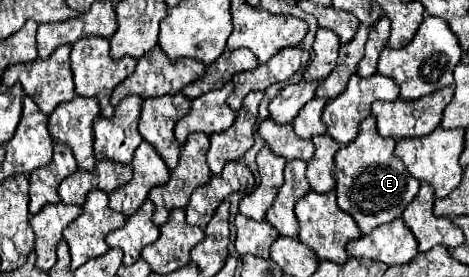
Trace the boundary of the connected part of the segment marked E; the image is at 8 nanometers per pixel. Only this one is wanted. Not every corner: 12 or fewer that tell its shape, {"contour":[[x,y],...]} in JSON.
{"contour":[[374,116],[334,156],[338,206],[362,234],[420,188]]}

